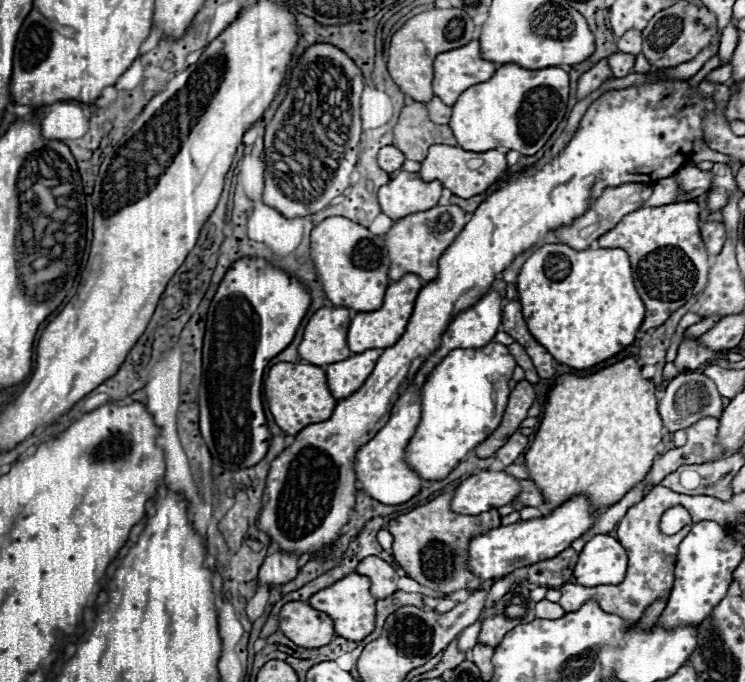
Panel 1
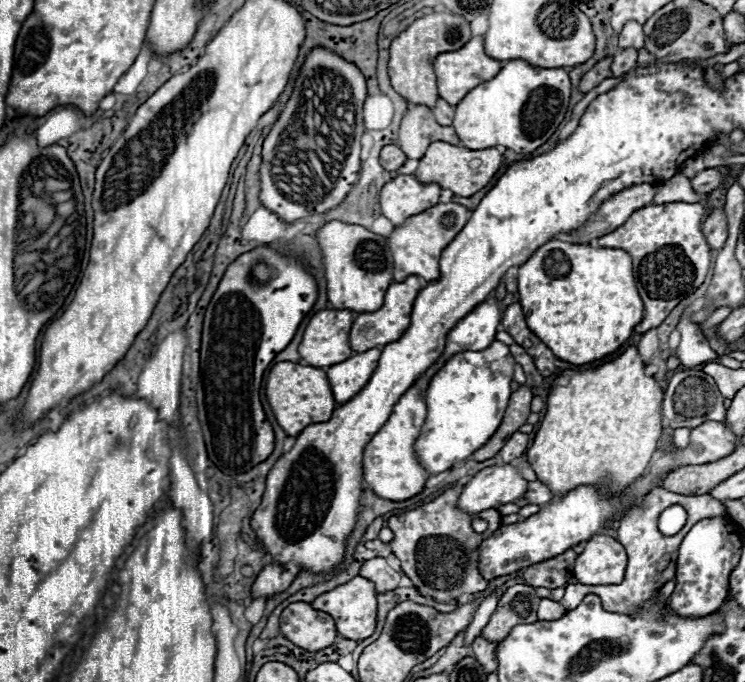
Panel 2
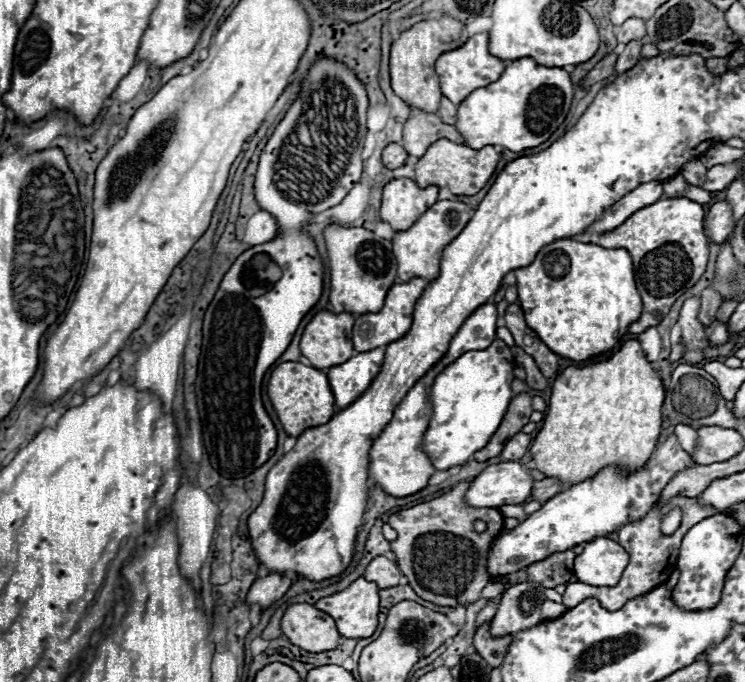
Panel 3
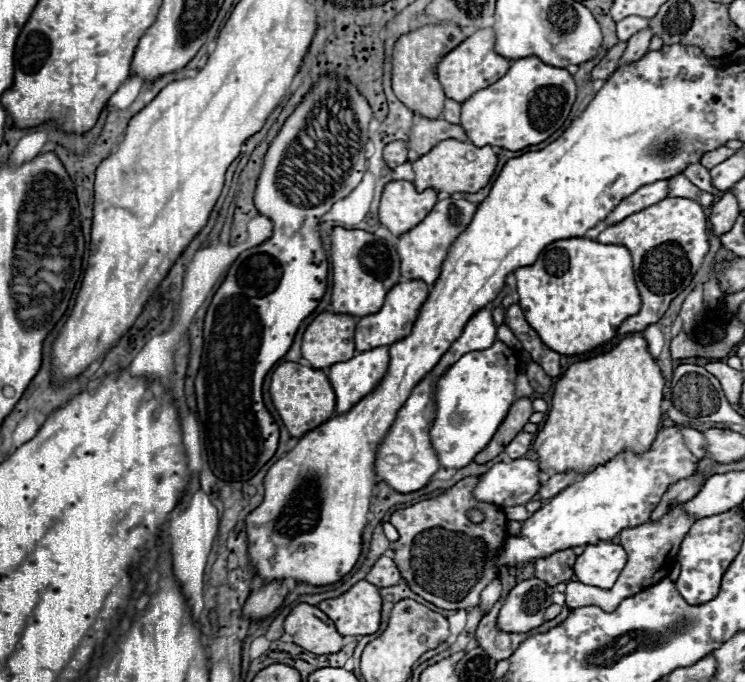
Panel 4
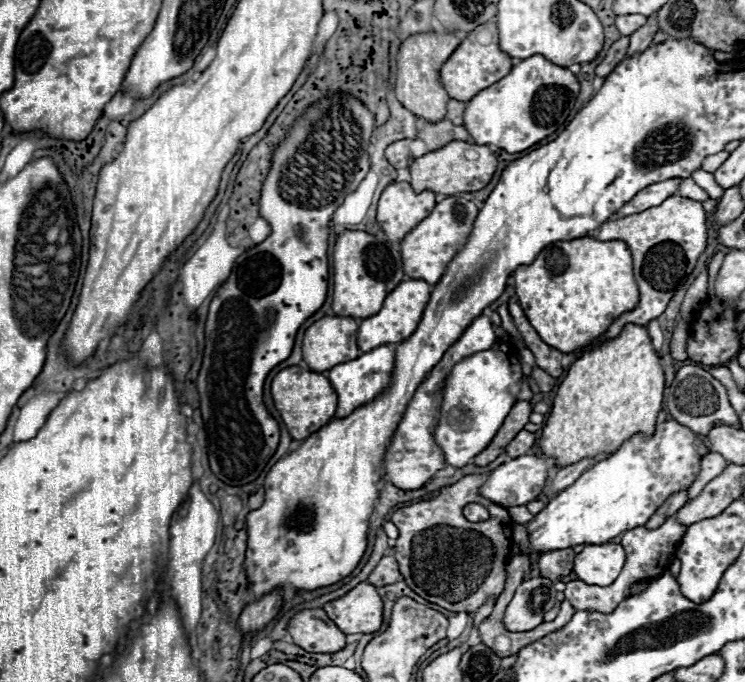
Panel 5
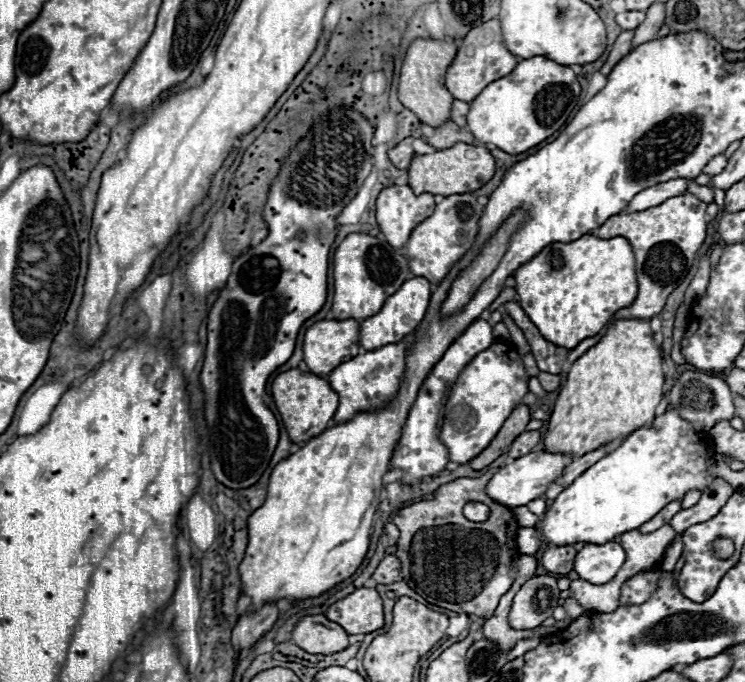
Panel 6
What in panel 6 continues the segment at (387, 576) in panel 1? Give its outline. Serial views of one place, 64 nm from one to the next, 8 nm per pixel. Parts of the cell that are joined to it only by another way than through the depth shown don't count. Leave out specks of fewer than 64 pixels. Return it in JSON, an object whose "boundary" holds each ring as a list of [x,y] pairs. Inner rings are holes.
{"boundary":[[[386,556],[378,568],[374,570],[372,578],[378,584],[390,584],[390,582],[398,582],[400,580],[400,562],[396,556]]]}

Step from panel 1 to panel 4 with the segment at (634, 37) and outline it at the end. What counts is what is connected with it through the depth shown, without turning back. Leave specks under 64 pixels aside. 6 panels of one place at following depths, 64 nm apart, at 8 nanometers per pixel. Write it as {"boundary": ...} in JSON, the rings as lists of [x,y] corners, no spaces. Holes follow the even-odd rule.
{"boundary":[[[630,16],[630,18],[624,18],[622,22],[618,22],[616,28],[618,28],[618,38],[620,38],[622,42],[626,42],[626,40],[630,40],[634,34],[638,34],[638,32],[642,32],[642,30],[648,28],[648,18]]]}

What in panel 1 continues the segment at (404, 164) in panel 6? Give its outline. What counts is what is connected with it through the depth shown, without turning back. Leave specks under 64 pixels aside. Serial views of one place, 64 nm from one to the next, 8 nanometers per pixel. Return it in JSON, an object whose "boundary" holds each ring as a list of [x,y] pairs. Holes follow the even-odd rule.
{"boundary":[[[384,146],[378,152],[378,166],[384,172],[388,172],[388,174],[394,174],[396,170],[400,170],[402,164],[404,164],[404,160],[406,160],[404,154],[398,148],[394,148],[394,146]]]}

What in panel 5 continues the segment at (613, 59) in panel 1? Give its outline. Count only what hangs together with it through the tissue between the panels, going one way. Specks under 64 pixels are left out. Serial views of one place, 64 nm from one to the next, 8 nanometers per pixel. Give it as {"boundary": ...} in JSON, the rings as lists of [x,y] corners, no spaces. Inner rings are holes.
{"boundary":[[[652,14],[646,22],[646,26],[638,28],[632,36],[630,36],[630,48],[628,48],[628,58],[636,56],[638,52],[644,52],[650,44],[652,44],[652,38],[654,34],[658,32],[658,22],[656,22],[656,14]]]}

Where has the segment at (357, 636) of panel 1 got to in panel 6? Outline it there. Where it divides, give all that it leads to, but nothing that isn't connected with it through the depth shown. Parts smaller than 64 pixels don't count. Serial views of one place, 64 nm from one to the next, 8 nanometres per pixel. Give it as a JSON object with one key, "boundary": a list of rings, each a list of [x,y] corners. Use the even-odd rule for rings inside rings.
{"boundary":[[[356,588],[350,596],[346,596],[344,600],[334,602],[332,606],[328,606],[326,616],[332,622],[338,622],[348,634],[370,634],[378,628],[384,626],[384,612],[382,612],[382,598],[378,596],[378,592],[374,588]]]}

